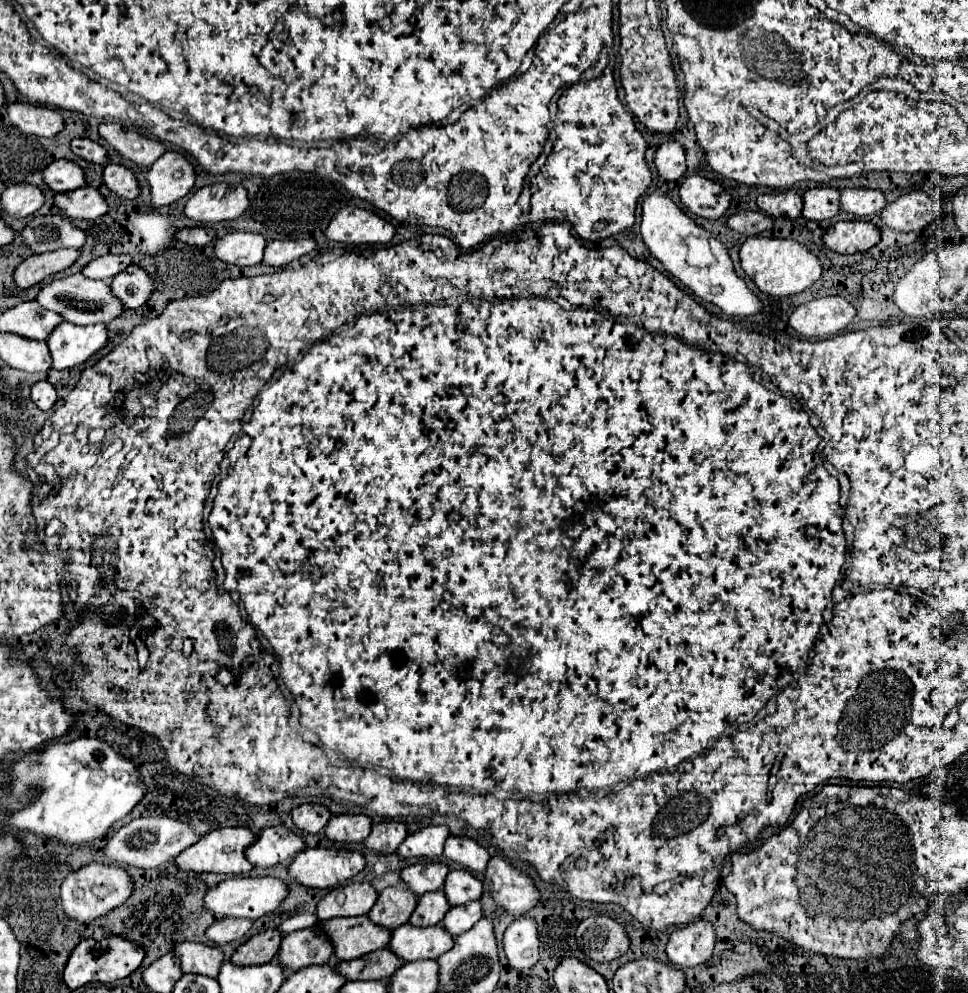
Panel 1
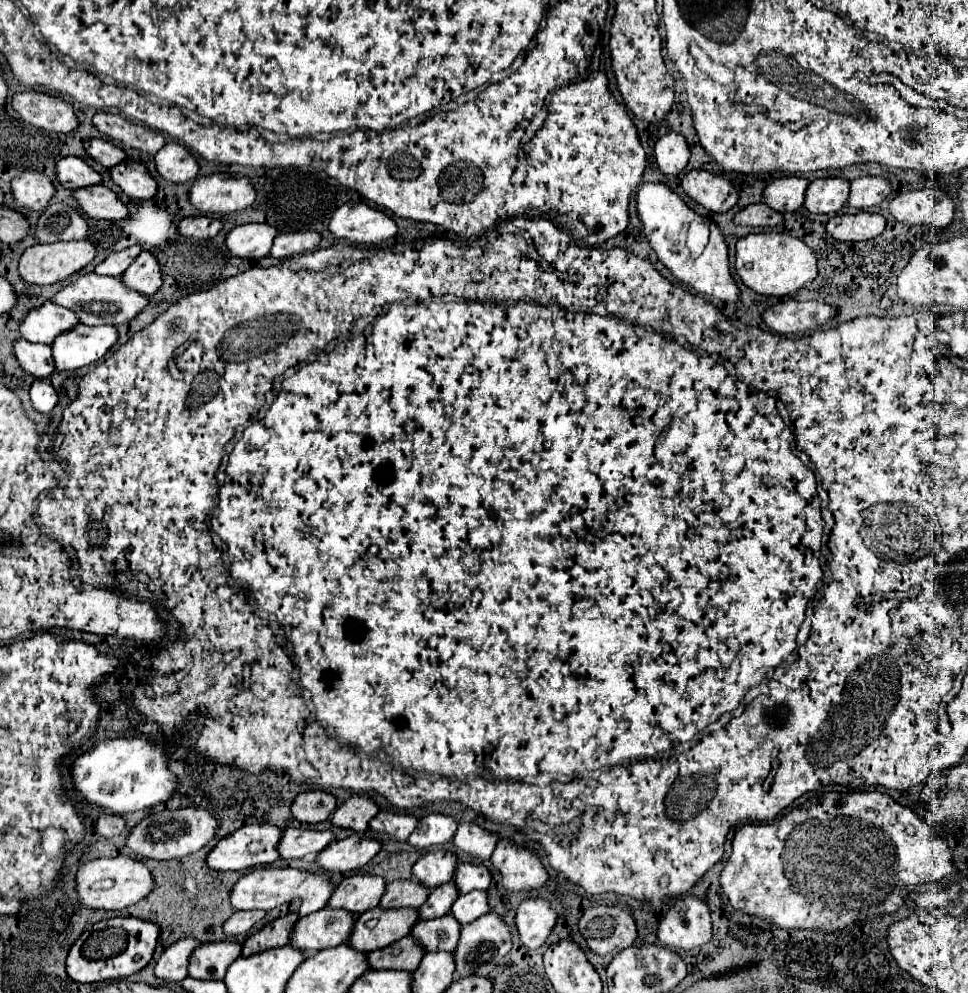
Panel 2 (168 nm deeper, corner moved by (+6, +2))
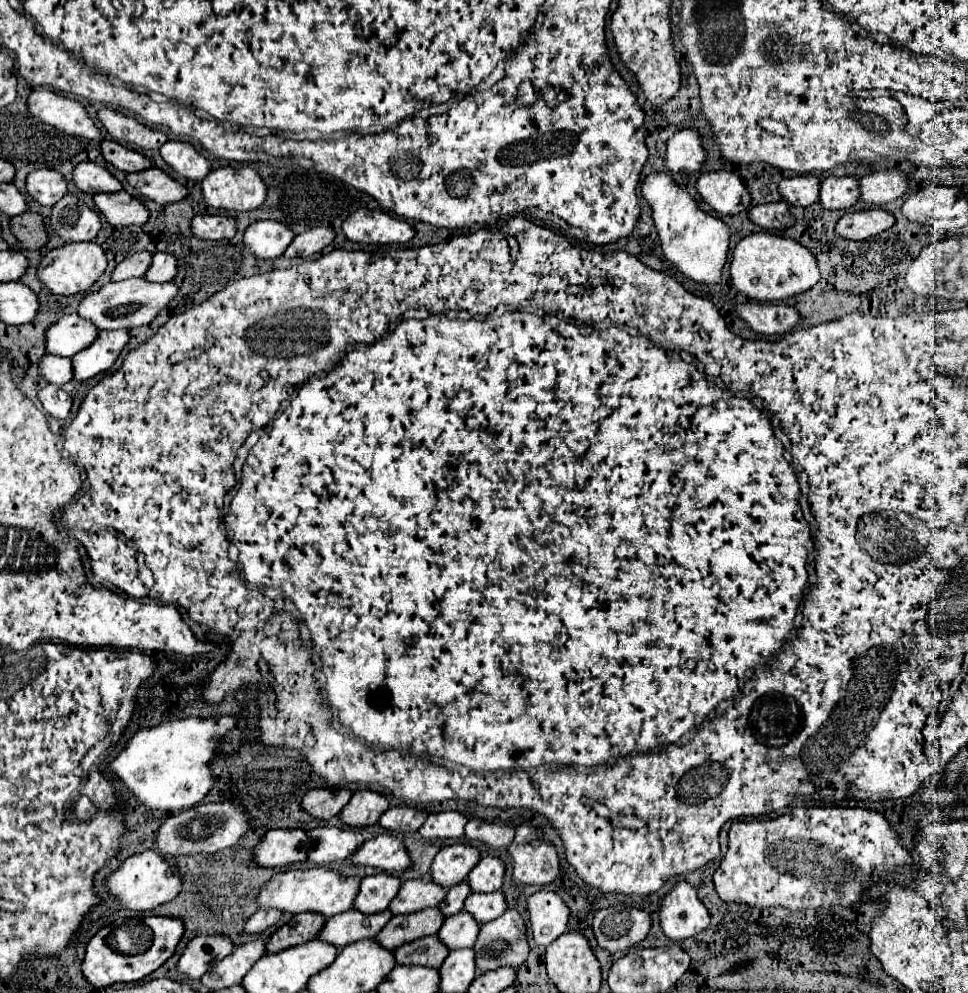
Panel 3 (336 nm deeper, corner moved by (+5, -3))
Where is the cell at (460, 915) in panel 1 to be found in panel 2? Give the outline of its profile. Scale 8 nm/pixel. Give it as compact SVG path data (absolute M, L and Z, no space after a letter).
M473 890L471 894L465 894L465 896L459 896L455 900L455 904L451 906L451 914L453 918L465 926L469 922L473 922L475 918L483 916L489 912L489 906L487 906L487 892L481 892L481 890Z

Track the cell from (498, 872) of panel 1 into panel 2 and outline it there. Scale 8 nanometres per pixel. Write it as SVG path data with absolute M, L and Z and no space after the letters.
M499 840L491 856L493 868L501 874L501 884L507 892L527 894L547 882L547 870L541 866L535 852L519 848L509 840Z

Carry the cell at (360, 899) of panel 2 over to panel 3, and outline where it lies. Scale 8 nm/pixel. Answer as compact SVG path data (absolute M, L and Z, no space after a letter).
M376 873L376 875L368 875L362 879L360 885L360 893L354 901L354 909L362 911L362 913L376 913L376 911L384 911L388 909L390 901L394 899L394 895L400 889L400 879L392 873Z

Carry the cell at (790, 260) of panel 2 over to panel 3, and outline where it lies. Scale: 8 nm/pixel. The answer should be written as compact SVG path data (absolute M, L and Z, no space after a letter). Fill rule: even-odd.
M752 233L744 237L734 249L730 273L734 287L742 295L756 301L782 301L808 291L820 281L820 271L814 255L798 241L778 237L772 233ZM770 295L786 295L786 297L770 297Z

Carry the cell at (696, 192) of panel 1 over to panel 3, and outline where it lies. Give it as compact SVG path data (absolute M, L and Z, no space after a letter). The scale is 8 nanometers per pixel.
M736 171L702 173L696 181L702 199L720 215L736 215L750 207L750 191Z

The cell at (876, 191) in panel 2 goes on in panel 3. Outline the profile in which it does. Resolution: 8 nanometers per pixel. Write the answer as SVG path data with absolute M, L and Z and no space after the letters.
M898 167L874 171L860 179L860 191L862 191L860 199L872 207L880 207L884 203L902 197L908 191L908 183L910 177Z

